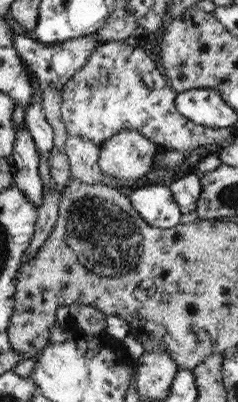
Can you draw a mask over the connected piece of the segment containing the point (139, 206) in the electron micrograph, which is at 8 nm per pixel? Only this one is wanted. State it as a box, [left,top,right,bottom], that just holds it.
[128,186,182,229]

